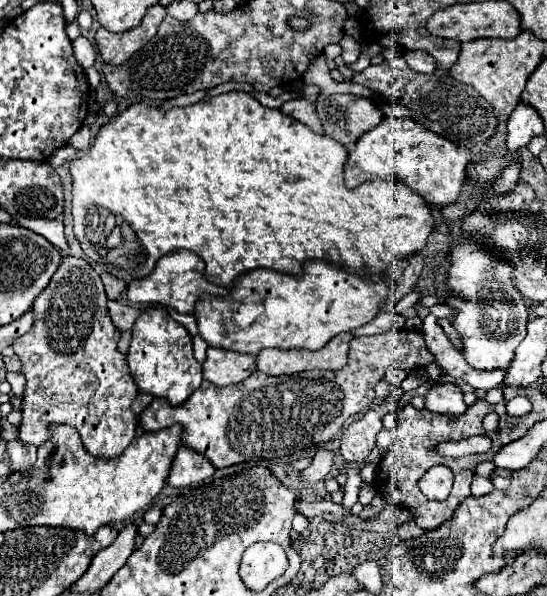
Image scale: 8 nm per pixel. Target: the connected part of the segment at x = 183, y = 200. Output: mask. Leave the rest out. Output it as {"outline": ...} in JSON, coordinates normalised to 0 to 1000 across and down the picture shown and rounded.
{"outline":[[[413,154],[399,161],[380,161],[351,178],[340,181],[311,181],[296,185],[289,178],[267,178],[267,174],[241,174],[216,195],[201,198],[197,208],[190,208],[172,235],[172,242],[150,255],[143,265],[128,272],[128,292],[135,302],[132,312],[132,362],[135,362],[135,393],[146,403],[150,419],[157,423],[157,433],[176,440],[176,446],[212,466],[223,466],[227,473],[238,473],[241,466],[263,466],[278,460],[285,440],[325,416],[340,416],[355,426],[362,426],[377,443],[377,466],[399,480],[424,483],[428,473],[468,450],[501,450],[508,456],[530,456],[548,460],[552,440],[585,433],[611,443],[622,443],[625,450],[654,460],[687,463],[706,453],[709,443],[724,440],[728,433],[746,433],[757,423],[768,423],[779,413],[779,399],[790,389],[790,359],[782,339],[761,326],[757,319],[746,319],[735,305],[724,302],[695,302],[695,305],[673,305],[658,309],[644,319],[629,312],[625,302],[625,279],[633,272],[633,248],[592,225],[574,225],[563,211],[552,205],[541,205],[537,198],[516,191],[501,181],[483,181],[464,161],[450,154]]]}

